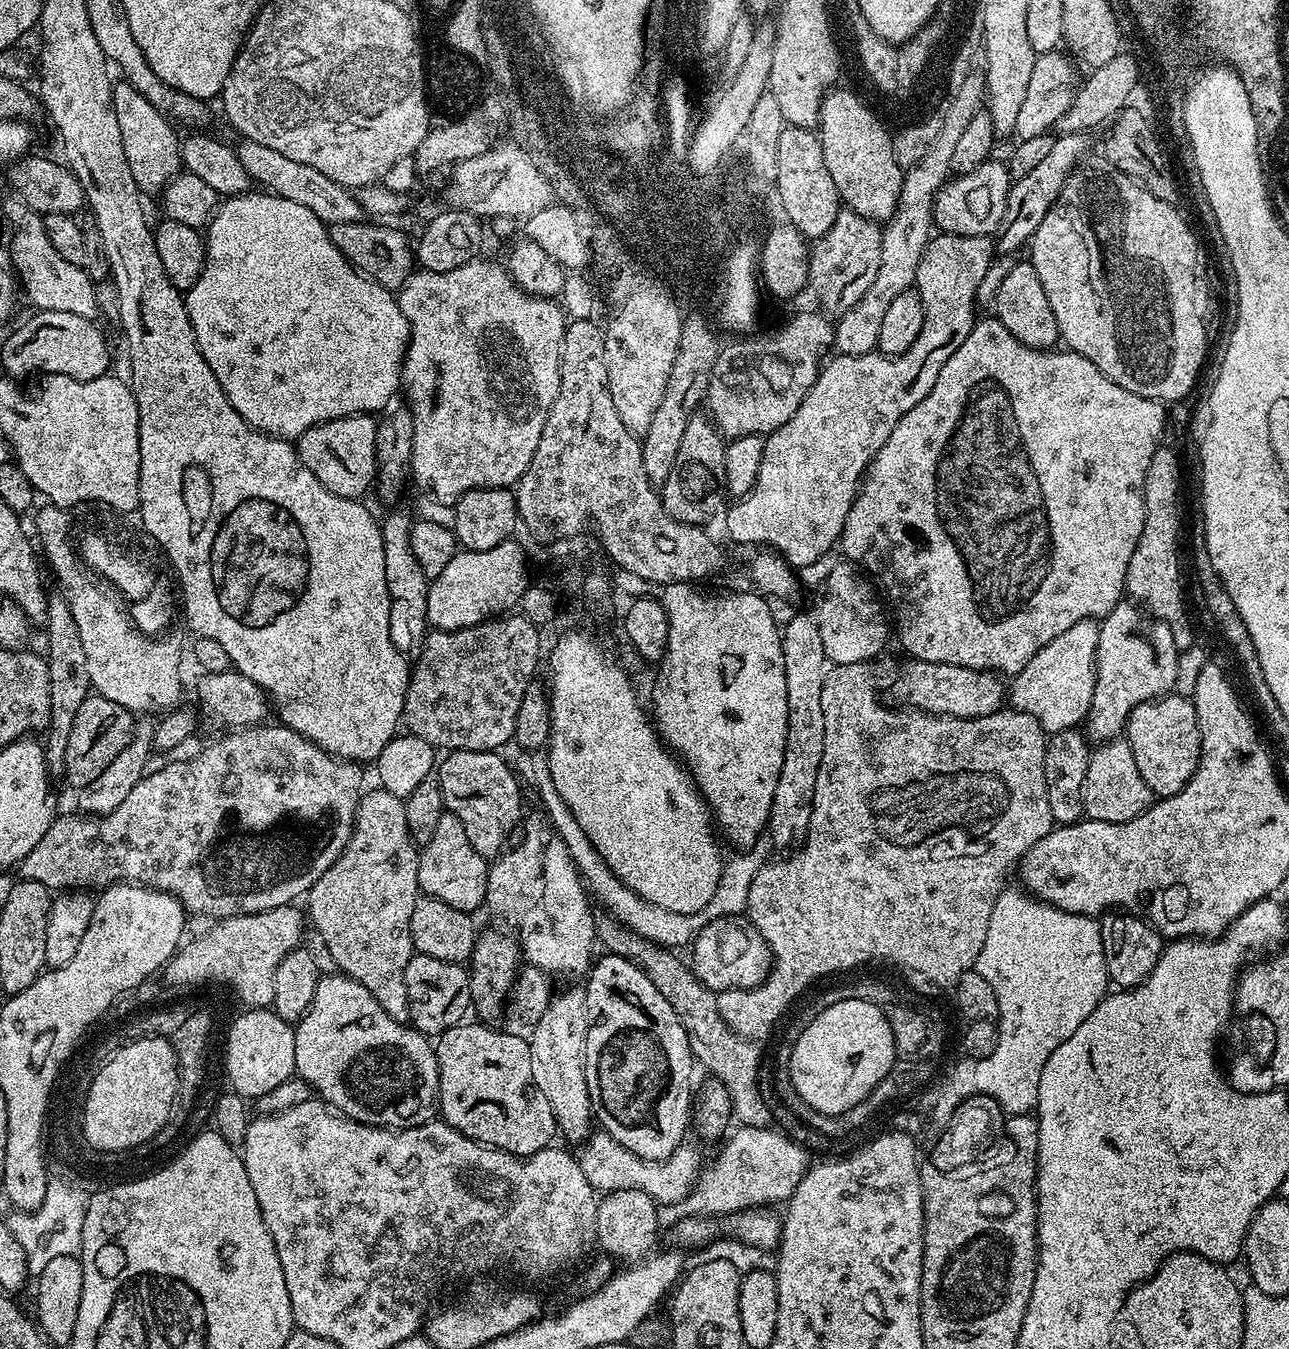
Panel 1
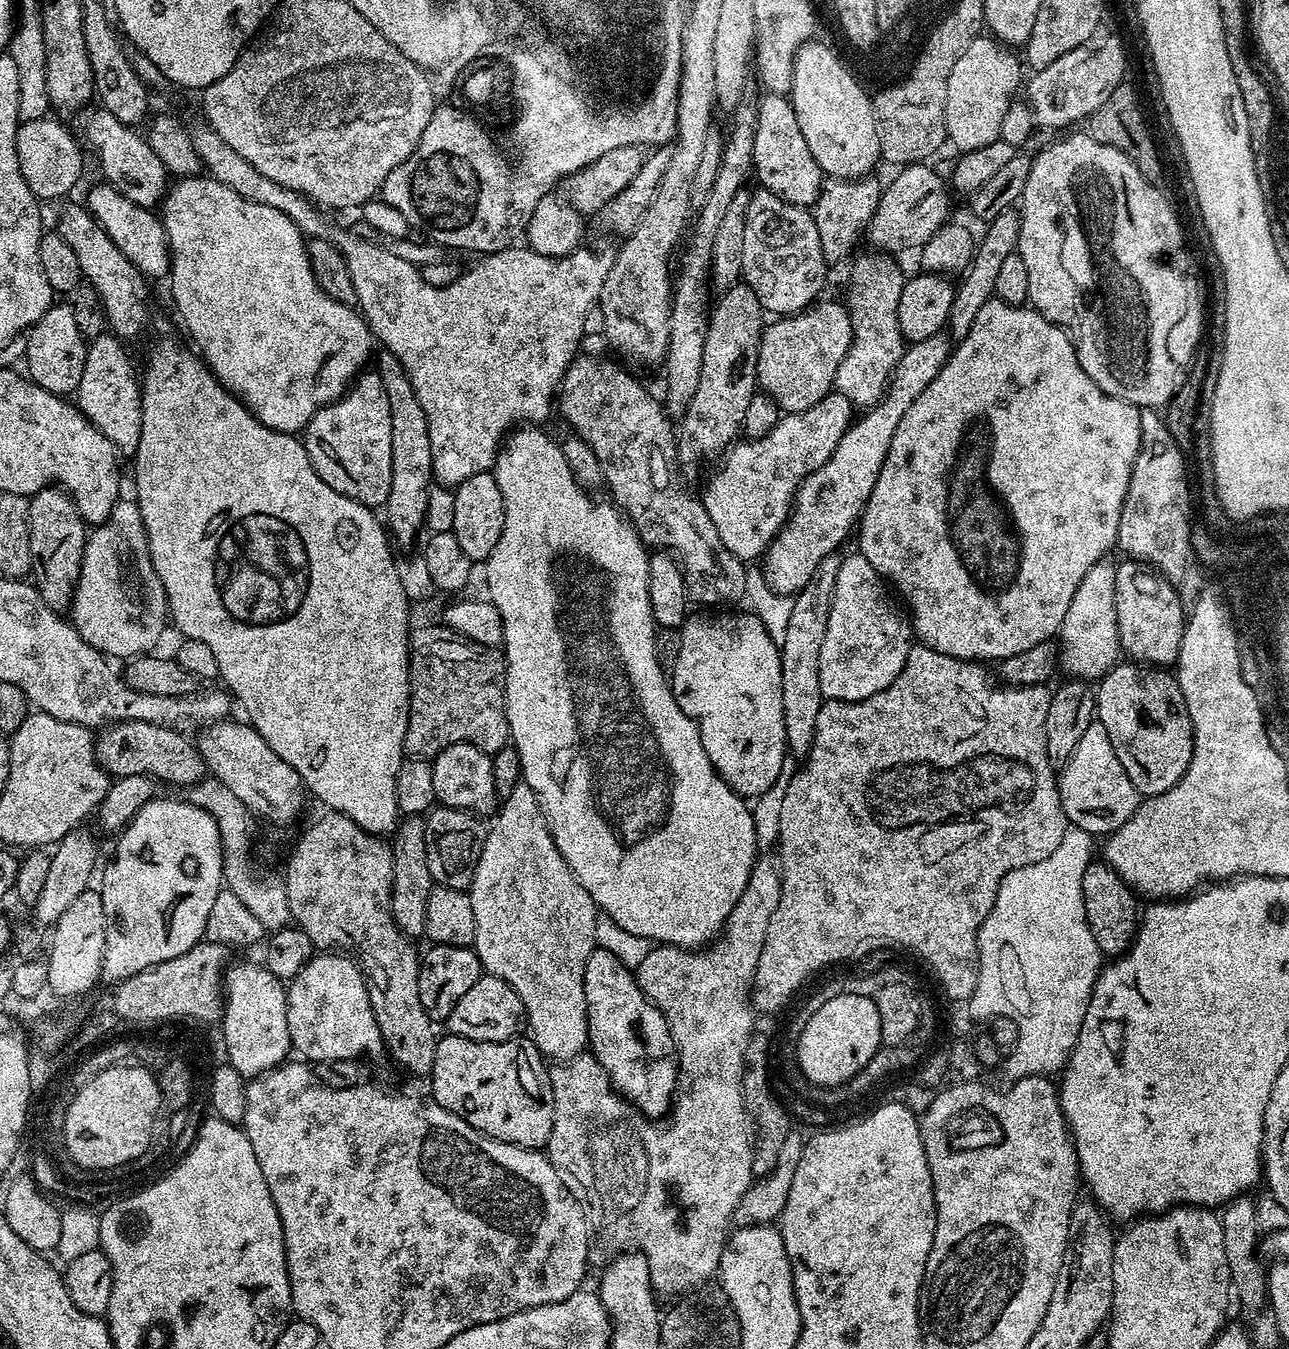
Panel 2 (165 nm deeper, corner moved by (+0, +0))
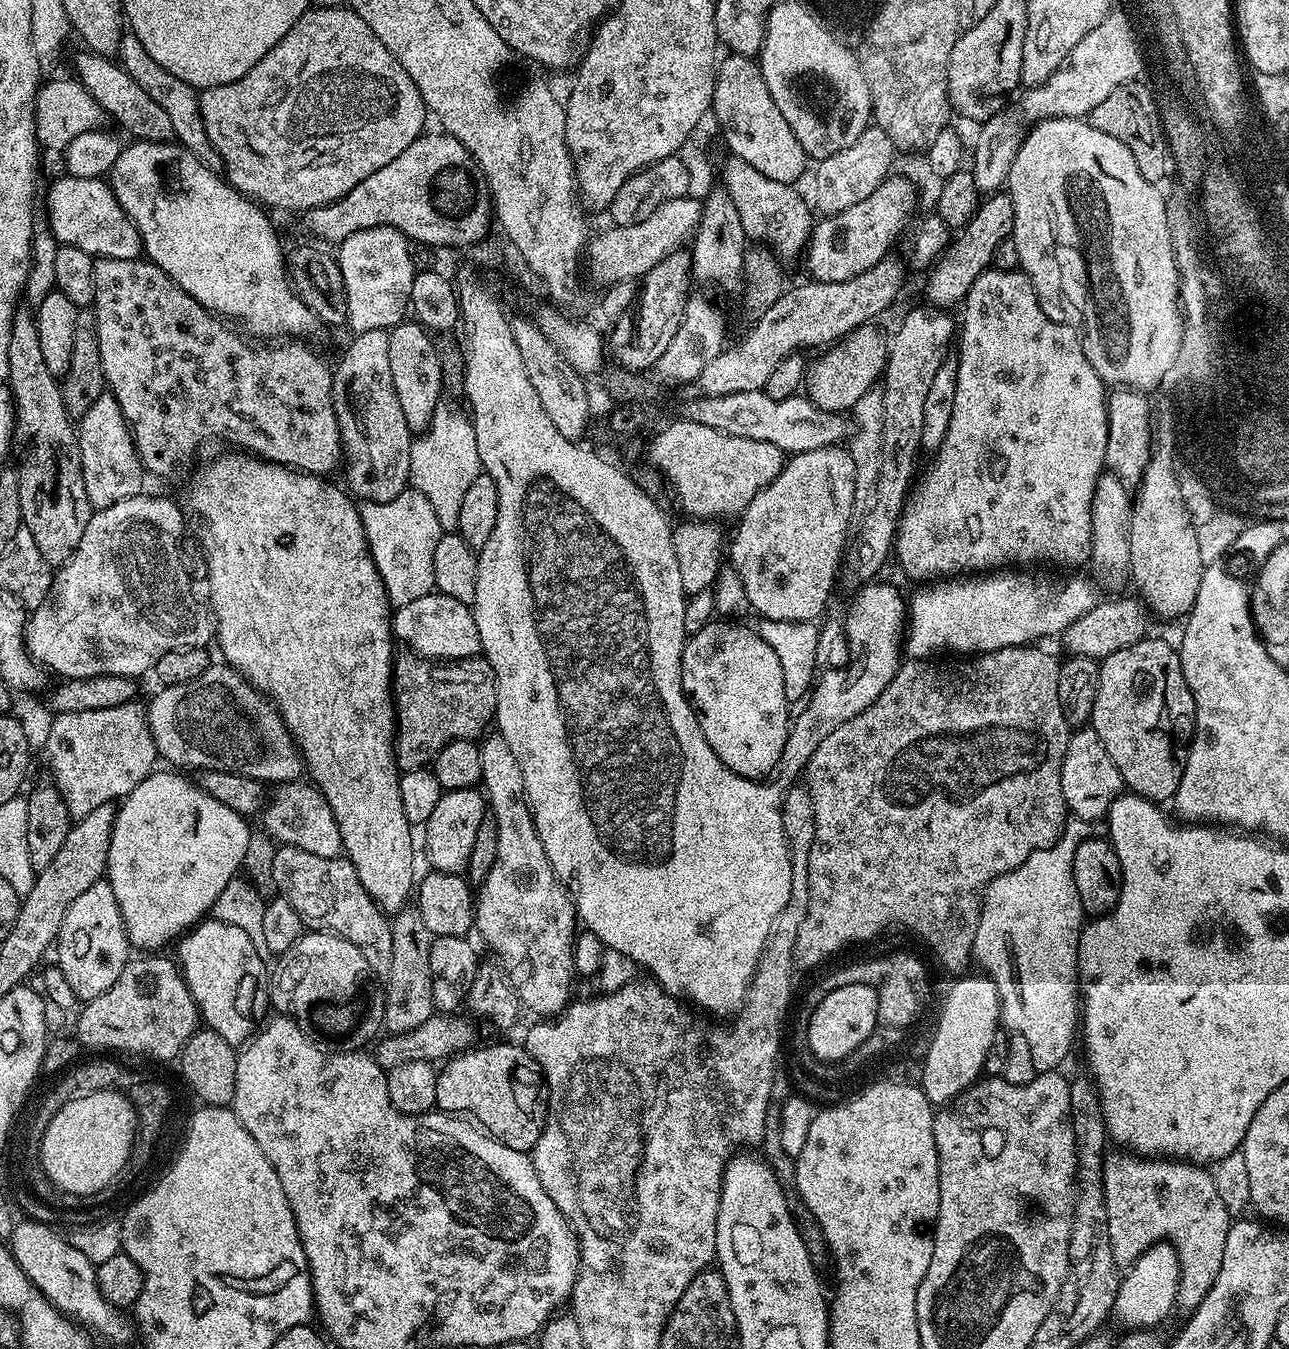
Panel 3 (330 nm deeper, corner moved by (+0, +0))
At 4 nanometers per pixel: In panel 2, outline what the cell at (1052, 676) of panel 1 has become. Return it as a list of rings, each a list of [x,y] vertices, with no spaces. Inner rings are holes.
[[[1110,562],[1095,564],[1086,572],[1086,578],[1078,584],[1078,590],[1074,590],[1074,598],[1070,598],[1070,610],[1066,610],[1066,618],[1062,622],[1058,633],[1059,639],[1064,639],[1064,648],[1059,649],[1058,664],[1064,668],[1065,677],[1075,678],[1080,682],[1096,682],[1105,676],[1113,668],[1122,656],[1120,635],[1118,634],[1118,614],[1116,613],[1116,594],[1114,584],[1116,582],[1116,564]]]

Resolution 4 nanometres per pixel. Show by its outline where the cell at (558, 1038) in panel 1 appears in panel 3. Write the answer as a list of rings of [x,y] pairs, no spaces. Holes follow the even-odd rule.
[[[488,734],[480,744],[480,753],[480,779],[486,789],[486,804],[498,826],[498,858],[494,858],[490,874],[486,876],[484,883],[479,885],[478,897],[474,902],[474,928],[477,933],[480,931],[480,936],[488,943],[489,950],[500,959],[501,966],[508,971],[508,976],[512,979],[511,991],[518,1000],[520,995],[519,1003],[524,1003],[530,1011],[537,1012],[540,1015],[537,1017],[552,1018],[563,1012],[573,999],[572,979],[577,979],[578,976],[574,966],[574,942],[578,931],[576,905],[565,885],[564,888],[560,885],[563,883],[546,858],[542,838],[538,838],[538,830],[532,821],[532,810],[524,798],[522,770],[518,766],[518,758],[514,758],[514,750],[510,750],[506,738],[499,734]]]

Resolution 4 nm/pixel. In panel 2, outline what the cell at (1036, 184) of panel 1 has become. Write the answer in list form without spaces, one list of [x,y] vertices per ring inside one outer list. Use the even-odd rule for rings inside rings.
[[[1007,212],[999,215],[998,218],[989,221],[988,230],[984,236],[979,239],[976,253],[972,262],[965,271],[963,282],[957,285],[957,292],[954,302],[951,304],[950,318],[946,325],[949,337],[956,342],[964,339],[970,332],[970,326],[973,325],[975,315],[988,300],[993,299],[996,291],[996,284],[999,275],[999,269],[1003,261],[1013,252],[1017,251],[1020,241],[1020,220],[1015,213]]]

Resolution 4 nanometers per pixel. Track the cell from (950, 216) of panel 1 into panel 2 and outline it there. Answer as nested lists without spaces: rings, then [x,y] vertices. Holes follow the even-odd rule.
[[[927,163],[910,164],[899,169],[900,172],[880,193],[878,210],[868,223],[867,243],[872,243],[876,250],[896,254],[899,248],[919,250],[930,238],[949,223],[948,211],[952,200],[948,197],[949,185]]]

